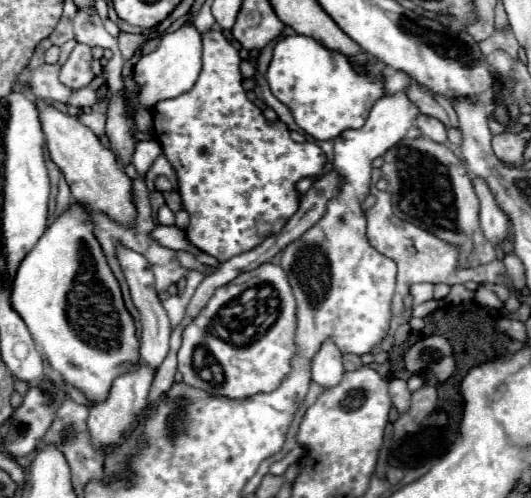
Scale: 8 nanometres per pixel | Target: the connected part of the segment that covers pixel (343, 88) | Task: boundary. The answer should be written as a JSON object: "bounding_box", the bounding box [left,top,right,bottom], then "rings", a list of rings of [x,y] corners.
{"bounding_box":[265,34,387,142],"rings":[[[291,34],[277,42],[265,78],[275,98],[291,110],[297,126],[323,142],[365,124],[371,106],[385,94],[385,72],[387,66],[377,58],[369,58],[361,72],[345,54],[325,48],[311,36]]]}

